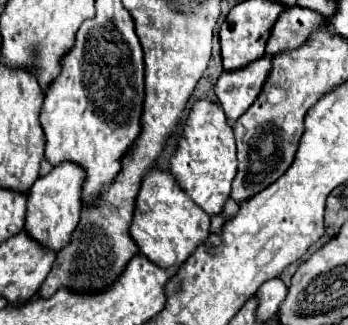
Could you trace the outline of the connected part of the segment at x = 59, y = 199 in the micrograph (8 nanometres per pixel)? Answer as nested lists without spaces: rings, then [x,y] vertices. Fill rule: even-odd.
[[[62,163],[52,169],[46,177],[40,177],[32,187],[26,201],[26,225],[24,231],[42,247],[58,253],[72,237],[80,221],[80,193],[84,183],[84,171],[74,163]]]

